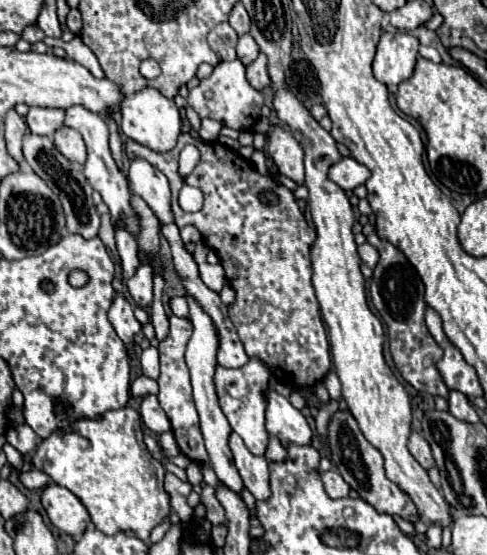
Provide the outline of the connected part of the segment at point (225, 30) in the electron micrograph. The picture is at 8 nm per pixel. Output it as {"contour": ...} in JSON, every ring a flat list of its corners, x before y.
{"contour":[[219,23,209,33,209,47,219,55,223,61,233,61,235,57,235,45,237,45,237,33,229,23]]}

